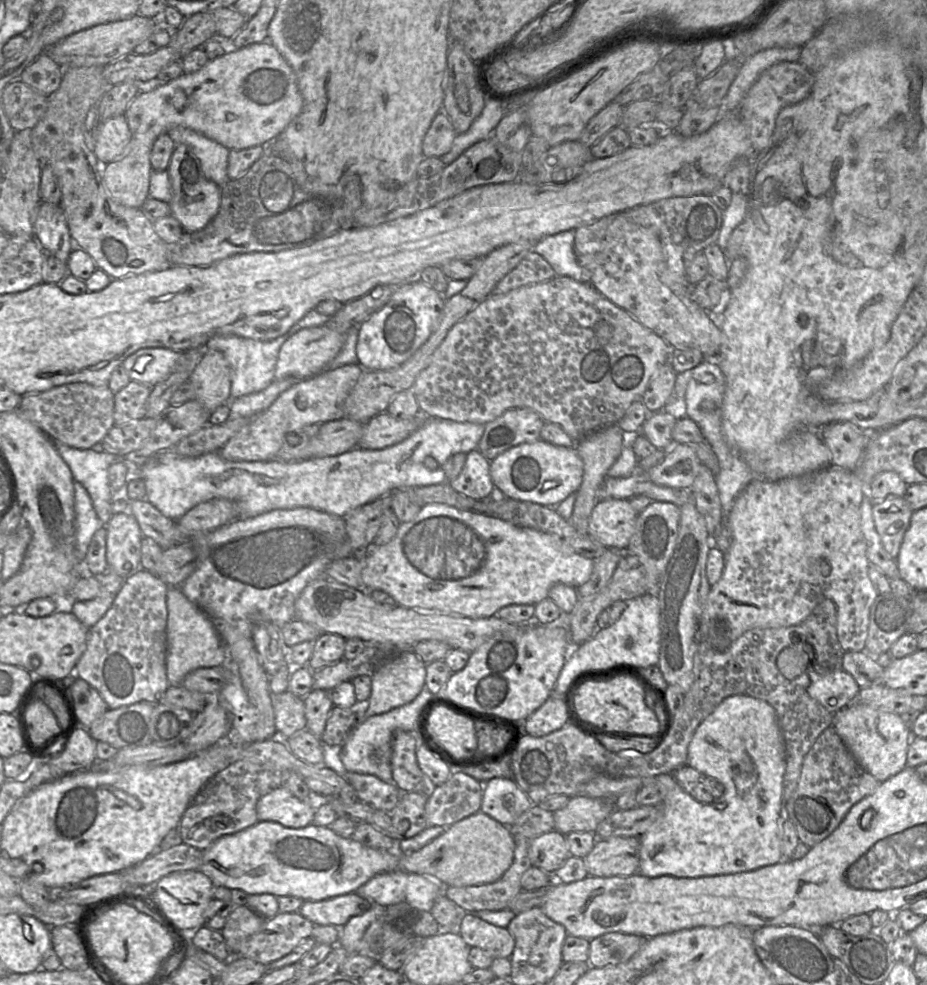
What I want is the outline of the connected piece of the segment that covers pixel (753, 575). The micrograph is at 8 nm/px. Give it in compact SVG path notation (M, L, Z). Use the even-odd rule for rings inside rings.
M838 466L813 471L804 475L789 477L780 481L771 482L761 478L754 478L736 498L727 517L727 528L730 529L732 542L724 553L724 569L721 578L711 586L702 614L700 616L697 643L712 648L716 652L726 652L732 643L743 633L755 628L781 628L795 626L803 622L822 601L832 600L837 609L837 636L844 652L860 652L865 650L868 634L870 608L878 596L878 592L868 576L870 562L866 554L866 543L860 525L860 506L866 492L866 487L853 471ZM824 559L830 565L830 573L822 576L811 571L811 564Z

